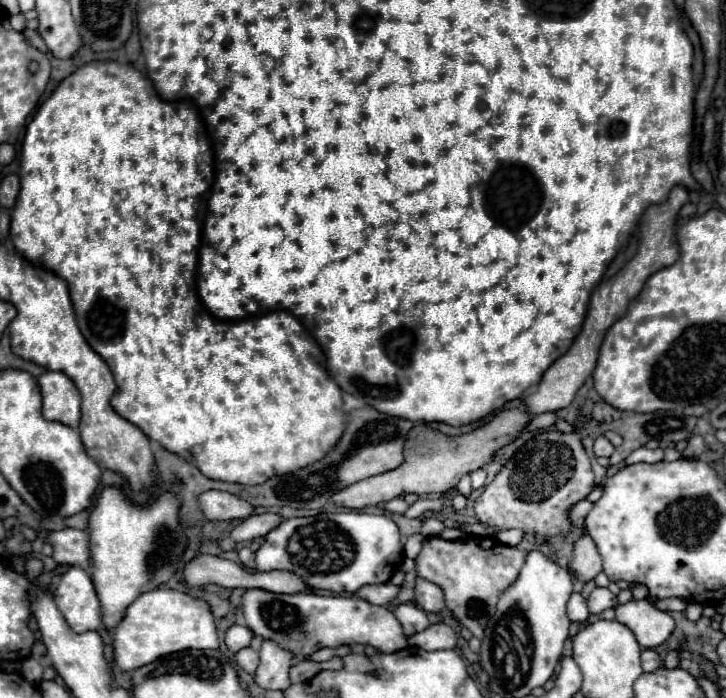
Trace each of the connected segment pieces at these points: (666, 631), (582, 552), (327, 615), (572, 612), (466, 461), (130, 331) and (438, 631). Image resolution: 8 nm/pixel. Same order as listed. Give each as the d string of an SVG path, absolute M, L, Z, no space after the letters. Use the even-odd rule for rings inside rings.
M631 600L615 608L615 620L635 634L641 648L657 648L675 628L673 618L657 610L649 600Z
M583 534L573 548L573 558L569 562L569 570L581 582L589 582L601 572L601 568L603 568L601 566L601 556L599 556L593 540L587 534Z
M247 590L243 594L245 622L255 636L275 640L291 652L297 662L311 660L319 648L339 648L343 644L373 646L377 652L391 654L407 646L401 624L387 606L375 606L357 596L321 596L313 592L273 594L265 590Z
M577 592L571 594L571 598L567 602L567 616L571 622L585 622L587 620L587 616L589 616L587 600L581 594L577 594Z
M509 408L499 412L491 422L477 428L475 432L455 436L455 438L445 436L437 430L431 430L425 424L419 424L407 434L405 462L399 468L371 476L367 480L351 484L349 488L343 488L341 492L335 492L333 502L345 508L367 508L367 506L377 506L393 498L399 498L401 494L417 494L417 496L425 496L431 492L443 494L455 488L463 474L471 474L483 468L485 464L493 462L495 454L503 446L515 442L521 436L521 432L527 428L531 418L533 416L527 412L527 408Z
M91 62L65 78L43 102L27 126L20 158L19 198L11 212L11 242L19 256L29 260L33 266L47 268L67 282L81 334L85 336L87 344L107 362L117 382L117 394L111 400L113 410L141 428L145 436L157 440L165 450L185 458L191 464L197 464L197 468L201 468L207 478L255 486L269 478L285 476L323 460L339 444L347 426L347 414L343 410L341 388L327 372L325 354L295 316L289 312L271 312L247 320L221 322L207 312L201 300L197 300L197 286L193 282L205 222L205 204L214 179L213 164L213 152L199 118L199 110L193 104L187 100L181 100L179 106L167 104L157 96L151 80L143 78L131 64L121 66L115 62Z
M439 622L429 626L425 632L413 634L409 638L409 644L421 646L423 650L451 650L457 644L457 632L449 624Z

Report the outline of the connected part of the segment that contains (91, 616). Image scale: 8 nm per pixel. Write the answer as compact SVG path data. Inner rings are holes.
M71 566L59 580L55 602L73 632L101 628L101 604L91 582L91 576L77 566Z

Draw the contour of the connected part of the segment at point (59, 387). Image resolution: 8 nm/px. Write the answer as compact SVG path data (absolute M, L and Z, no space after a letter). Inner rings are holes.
M43 372L39 378L43 396L43 418L77 428L81 418L81 394L63 372Z

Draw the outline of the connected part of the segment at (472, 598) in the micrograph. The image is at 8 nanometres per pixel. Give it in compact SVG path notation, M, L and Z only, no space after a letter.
M439 536L427 538L417 556L417 572L421 578L437 584L445 592L447 608L471 630L475 638L483 638L489 618L495 614L497 600L519 576L525 562L525 552L509 548L495 538L465 538L447 542Z

